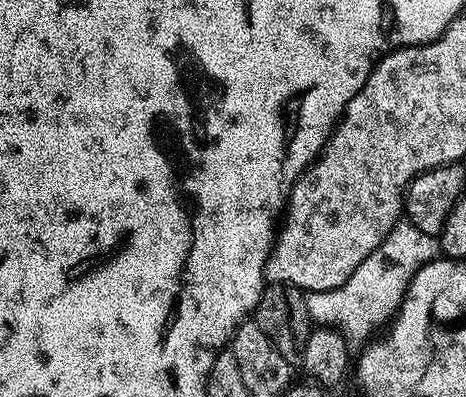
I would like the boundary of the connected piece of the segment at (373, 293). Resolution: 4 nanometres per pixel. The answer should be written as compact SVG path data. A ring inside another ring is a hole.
M408 219L398 221L387 239L383 239L381 246L371 251L371 255L367 255L359 267L355 267L355 275L351 275L343 287L306 296L310 322L327 329L336 329L350 343L368 342L380 325L388 326L396 317L411 279L428 261L434 260L438 253L438 238L419 231L419 227L415 227Z

